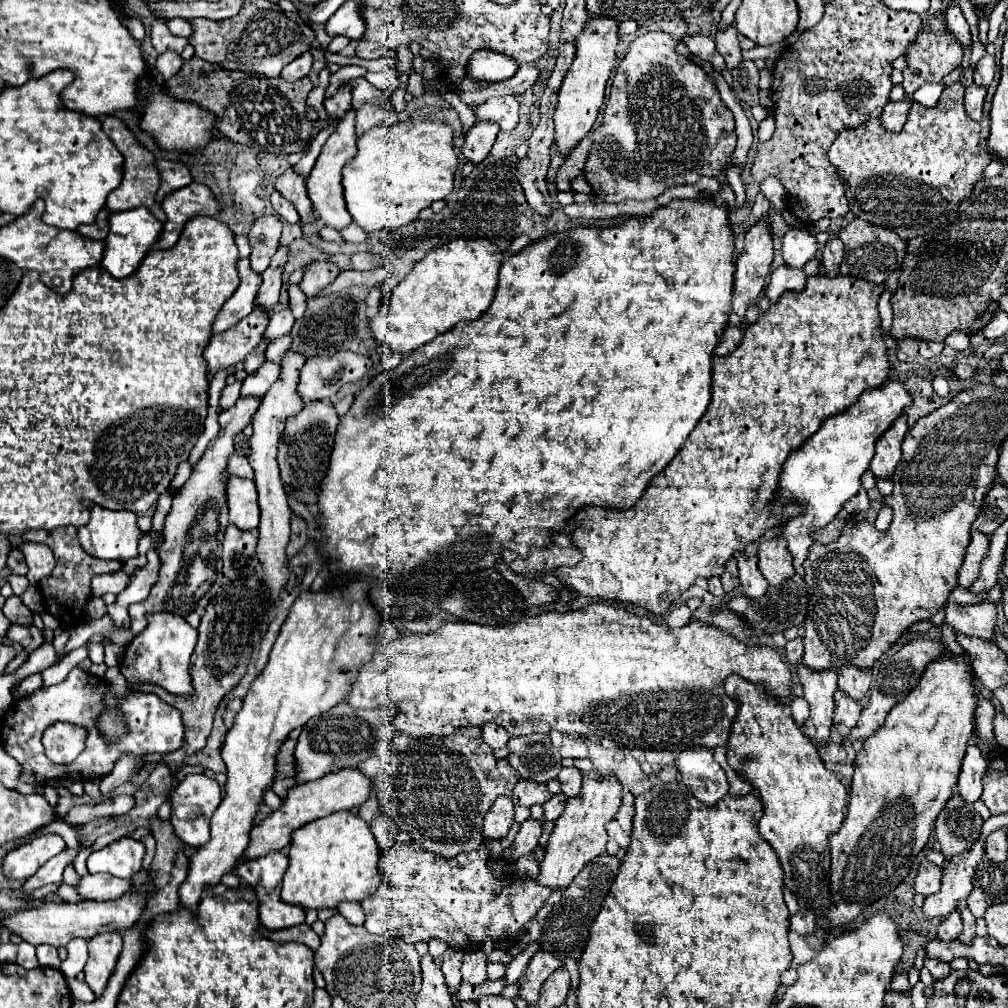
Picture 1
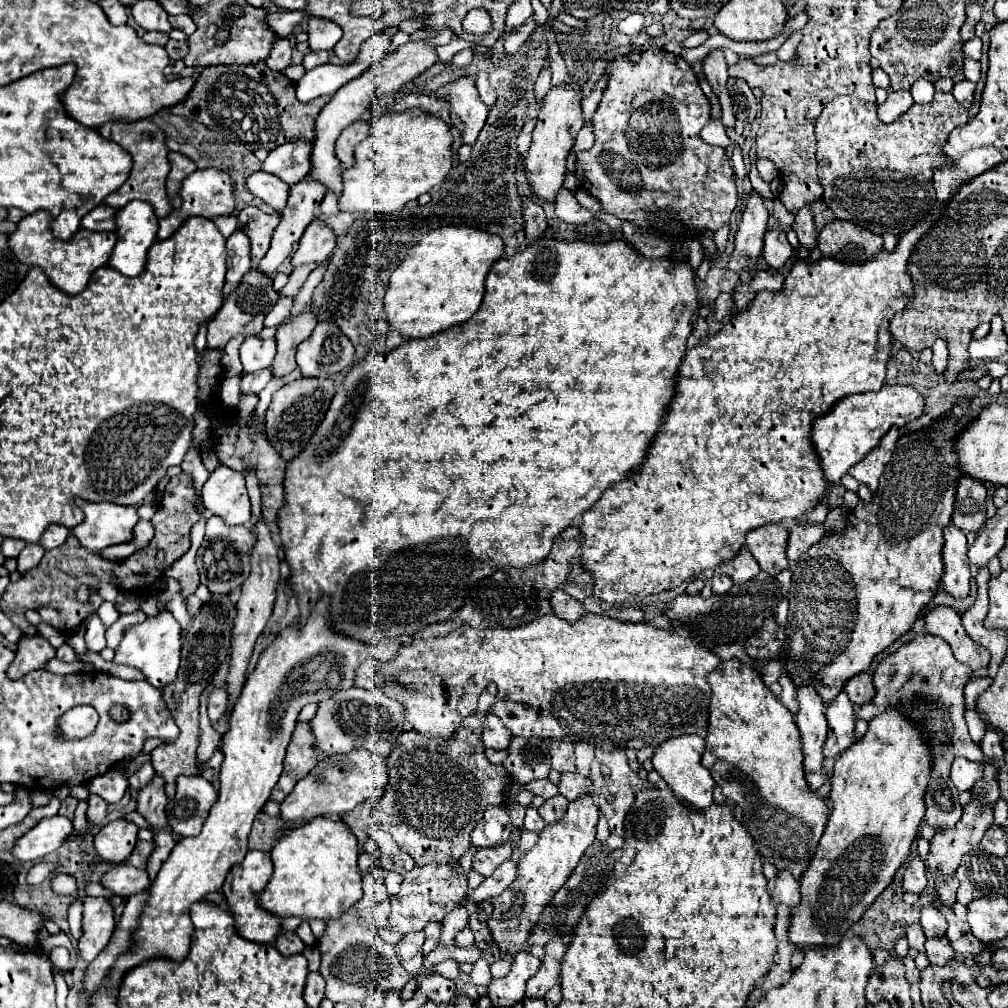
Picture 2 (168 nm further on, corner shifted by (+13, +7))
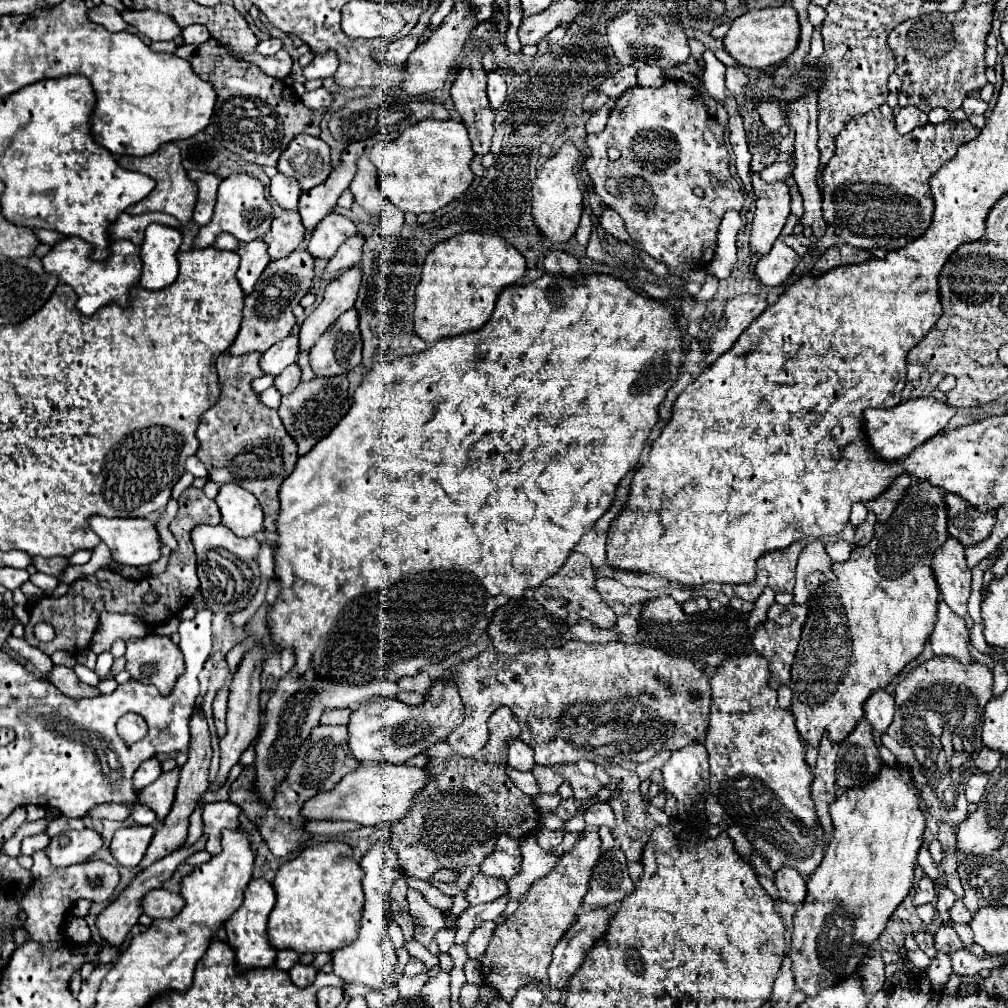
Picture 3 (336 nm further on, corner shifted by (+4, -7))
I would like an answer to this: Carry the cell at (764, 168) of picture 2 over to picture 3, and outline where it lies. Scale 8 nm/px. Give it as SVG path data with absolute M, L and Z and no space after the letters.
M784 160L784 162L776 162L776 164L772 164L770 168L762 170L760 176L762 176L766 182L778 182L778 180L784 180L784 178L792 172L792 168L794 168L794 164L788 162L788 160Z

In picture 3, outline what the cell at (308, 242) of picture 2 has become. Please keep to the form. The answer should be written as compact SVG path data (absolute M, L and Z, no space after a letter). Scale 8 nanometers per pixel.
M332 212L316 226L306 250L314 258L330 260L336 254L336 250L354 234L356 234L356 226L348 218Z

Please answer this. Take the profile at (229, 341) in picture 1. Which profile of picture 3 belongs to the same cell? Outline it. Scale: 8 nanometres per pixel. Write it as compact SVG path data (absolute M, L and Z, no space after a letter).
M294 250L286 258L270 262L268 268L262 272L260 280L256 282L254 292L250 296L246 296L246 300L244 300L242 326L240 326L236 340L228 348L228 354L240 356L246 352L266 352L270 346L284 340L296 322L292 310L298 304L298 300L306 292L310 292L314 276L316 276L314 274L314 258L308 256L306 250Z

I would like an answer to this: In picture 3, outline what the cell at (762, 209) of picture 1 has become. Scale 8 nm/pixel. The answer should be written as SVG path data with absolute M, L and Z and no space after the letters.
M706 50L704 52L704 74L700 78L700 92L706 92L708 96L712 96L712 100L716 102L716 120L722 128L726 128L728 124L728 114L724 110L724 72L726 72L726 66L714 56L714 52Z

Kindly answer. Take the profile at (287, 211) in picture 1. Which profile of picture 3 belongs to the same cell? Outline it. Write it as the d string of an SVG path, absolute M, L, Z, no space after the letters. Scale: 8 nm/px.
M276 174L270 180L270 198L284 210L296 210L300 194L300 186L294 180L288 180L288 176Z

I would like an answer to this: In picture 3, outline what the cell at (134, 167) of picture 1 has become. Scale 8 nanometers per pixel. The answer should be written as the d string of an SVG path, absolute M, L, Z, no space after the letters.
M168 142L162 144L154 154L136 158L136 156L118 156L118 164L126 170L136 170L142 172L146 176L150 176L156 182L156 188L138 204L132 204L126 212L132 216L144 214L144 212L164 212L168 216L174 216L180 222L180 228L186 228L186 224L192 220L192 210L196 206L196 184L192 184L192 180L188 180L186 170L182 168L182 158L180 158L180 150L176 144Z

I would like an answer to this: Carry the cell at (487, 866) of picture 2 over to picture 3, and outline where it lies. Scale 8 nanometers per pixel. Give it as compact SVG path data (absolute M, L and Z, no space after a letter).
M478 872L468 890L466 890L466 898L468 902L474 904L486 904L486 902L494 902L496 898L500 898L504 892L508 892L504 878L496 878L496 876L486 876L482 872Z

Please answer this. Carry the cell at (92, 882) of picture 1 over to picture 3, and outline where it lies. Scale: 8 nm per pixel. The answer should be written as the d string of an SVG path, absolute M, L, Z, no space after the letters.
M156 888L156 890L150 890L140 900L140 906L150 918L172 918L180 912L180 908L184 906L184 900L182 896L172 894L164 888Z

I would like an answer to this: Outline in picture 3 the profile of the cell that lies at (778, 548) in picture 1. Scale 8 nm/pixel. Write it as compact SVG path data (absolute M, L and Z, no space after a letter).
M794 542L788 548L766 552L758 558L758 568L768 572L768 586L774 592L792 592L800 550L802 542Z

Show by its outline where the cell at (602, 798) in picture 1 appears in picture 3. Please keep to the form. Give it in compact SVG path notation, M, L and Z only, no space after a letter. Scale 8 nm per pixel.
M584 832L570 852L558 858L558 864L548 876L536 880L532 888L518 900L518 908L502 924L496 926L492 942L480 958L484 980L498 990L500 996L516 996L516 990L532 980L548 984L548 966L552 950L570 928L580 912L580 902L588 892L592 868L600 858L600 834Z

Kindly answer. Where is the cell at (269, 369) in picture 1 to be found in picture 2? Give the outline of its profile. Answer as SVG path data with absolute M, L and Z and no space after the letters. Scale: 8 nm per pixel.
M247 336L245 342L241 344L241 362L243 362L243 372L255 372L261 368L269 368L273 358L275 358L277 342L275 338L263 340L257 336Z

